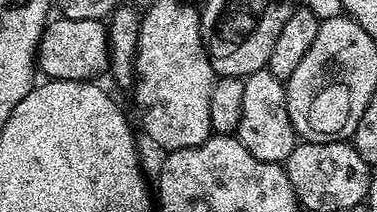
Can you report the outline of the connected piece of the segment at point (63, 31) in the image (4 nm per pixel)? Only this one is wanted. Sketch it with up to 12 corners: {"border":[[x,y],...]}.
{"border":[[48,21],[37,70],[95,82],[109,70],[107,26]]}

